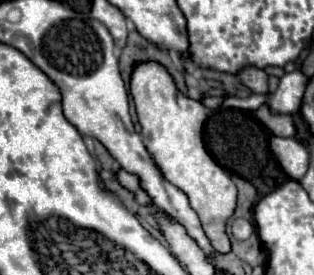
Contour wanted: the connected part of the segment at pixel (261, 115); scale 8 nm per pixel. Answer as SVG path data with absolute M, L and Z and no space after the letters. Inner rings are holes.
M262 105L262 107L256 111L256 117L258 117L270 131L274 131L274 135L278 135L278 137L294 137L294 135L296 135L292 115L288 115L288 113L272 113L268 105Z

